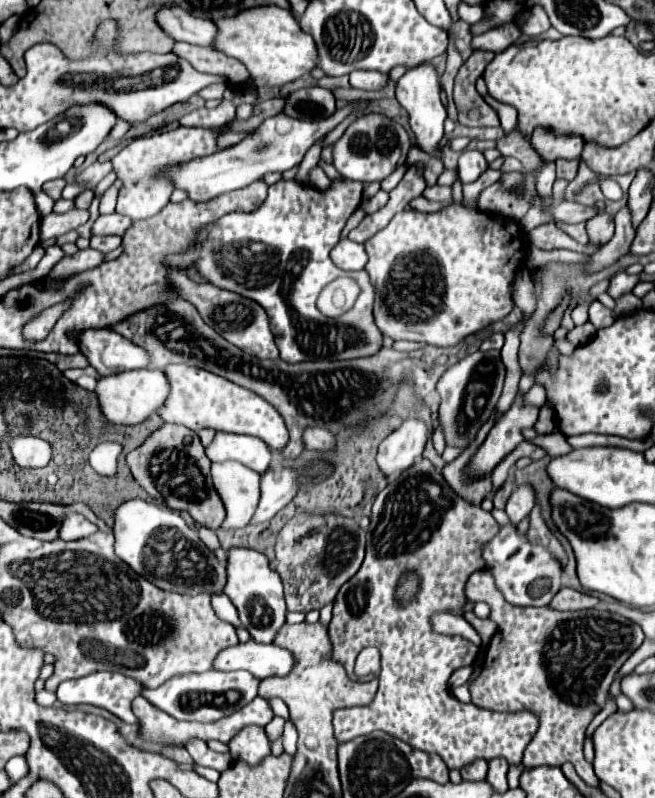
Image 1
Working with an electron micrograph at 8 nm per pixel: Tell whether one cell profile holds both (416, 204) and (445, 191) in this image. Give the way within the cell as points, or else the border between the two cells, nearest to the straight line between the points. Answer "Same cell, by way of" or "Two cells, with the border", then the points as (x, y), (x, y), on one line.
Two cells, with the border (423, 195), (432, 202), (439, 202), (440, 204), (444, 204)

